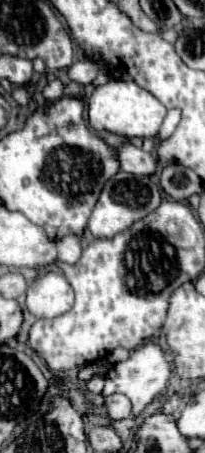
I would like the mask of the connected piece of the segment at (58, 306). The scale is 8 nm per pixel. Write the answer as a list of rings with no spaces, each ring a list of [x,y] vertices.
[[[59,271],[37,277],[27,289],[27,309],[35,317],[59,317],[73,307],[75,293]]]

